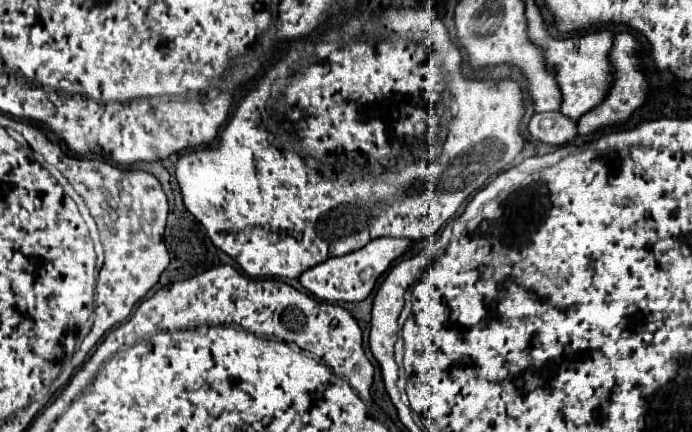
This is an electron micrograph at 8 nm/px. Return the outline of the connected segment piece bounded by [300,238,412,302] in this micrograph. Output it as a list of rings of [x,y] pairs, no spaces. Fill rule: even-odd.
[[[376,238],[352,254],[330,258],[318,264],[318,268],[306,270],[300,276],[300,284],[322,302],[362,302],[372,292],[380,274],[384,274],[394,260],[406,254],[410,246],[412,242],[408,238]]]

